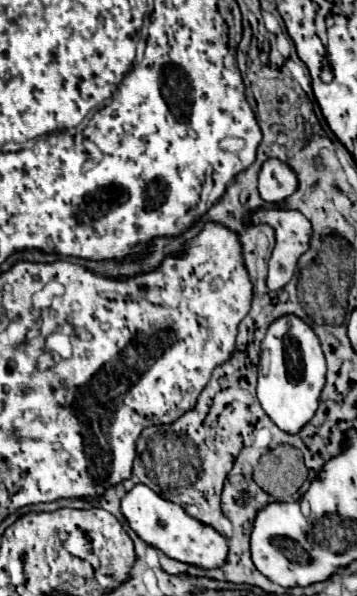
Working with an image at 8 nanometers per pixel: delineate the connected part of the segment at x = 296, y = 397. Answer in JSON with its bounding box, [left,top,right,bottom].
[257,315,325,433]

